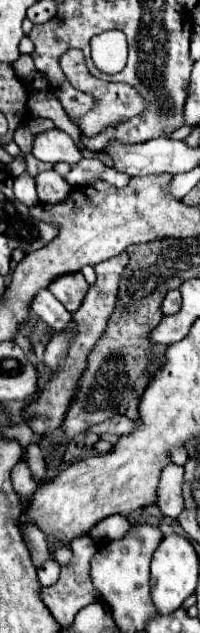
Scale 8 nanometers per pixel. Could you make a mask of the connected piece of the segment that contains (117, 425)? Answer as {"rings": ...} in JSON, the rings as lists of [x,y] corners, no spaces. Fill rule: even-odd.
{"rings":[[[116,416],[116,418],[106,420],[104,424],[96,424],[96,426],[92,426],[90,432],[98,434],[98,436],[100,436],[100,434],[106,434],[106,432],[124,436],[124,434],[130,434],[130,432],[136,428],[136,424],[138,424],[138,422],[134,422],[134,420],[126,418],[126,416]]]}

